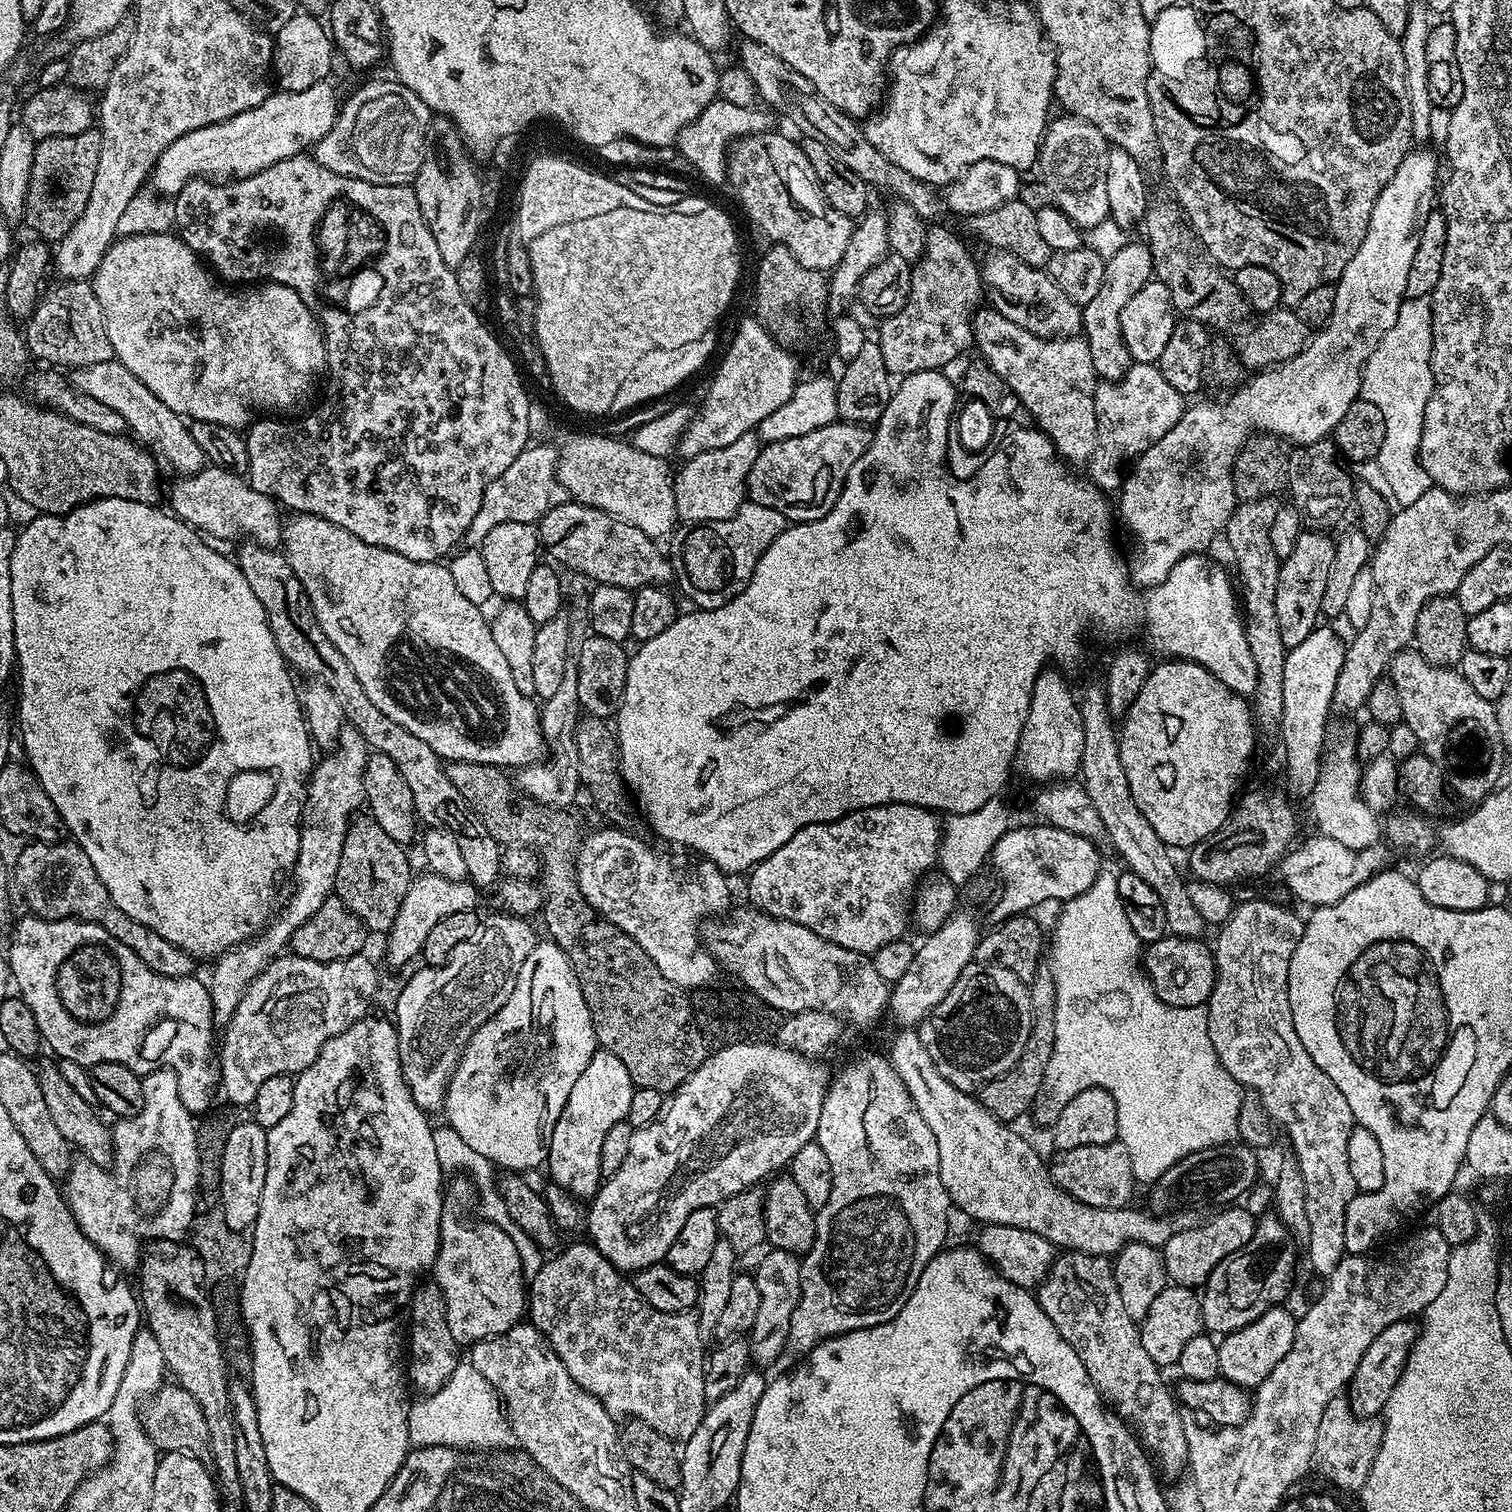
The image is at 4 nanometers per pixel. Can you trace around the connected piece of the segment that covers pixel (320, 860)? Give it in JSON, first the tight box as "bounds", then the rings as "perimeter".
{"bounds":[207,726,370,1025],"perimeter":[[[346,726],[338,738],[335,750],[327,753],[323,757],[324,761],[321,764],[319,761],[313,767],[308,781],[304,813],[300,816],[298,854],[295,864],[290,869],[292,893],[289,894],[284,909],[281,912],[279,909],[275,913],[274,919],[267,925],[263,935],[241,942],[237,948],[231,948],[229,952],[224,952],[211,965],[211,967],[213,966],[212,980],[207,981],[207,986],[212,999],[212,1013],[217,1025],[228,1025],[234,1010],[238,1010],[238,1002],[247,992],[249,986],[266,970],[268,964],[271,964],[291,945],[294,930],[298,930],[298,926],[302,926],[302,922],[314,918],[314,914],[322,906],[322,902],[326,902],[326,898],[333,895],[346,830],[352,825],[353,819],[357,815],[358,809],[356,807],[359,804],[361,807],[365,803],[364,767],[369,755],[370,749],[366,738],[357,728]]]}

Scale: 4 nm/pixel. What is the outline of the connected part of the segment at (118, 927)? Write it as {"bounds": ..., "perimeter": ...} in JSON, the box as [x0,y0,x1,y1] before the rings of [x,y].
{"bounds":[14,842,198,976],"perimeter":[[[75,842],[25,843],[22,854],[18,854],[18,862],[14,866],[14,880],[15,883],[17,880],[26,888],[28,904],[32,907],[29,909],[33,916],[39,916],[42,920],[78,920],[86,924],[102,926],[102,930],[106,930],[106,934],[110,934],[110,938],[118,938],[118,942],[122,942],[122,946],[130,946],[130,950],[134,950],[134,954],[138,954],[138,958],[142,958],[142,962],[146,962],[146,966],[150,966],[150,970],[163,976],[191,976],[197,971],[195,969],[198,967],[197,961],[189,952],[166,942],[166,938],[162,938],[162,934],[154,934],[154,930],[150,930],[150,926],[142,926],[142,922],[134,922],[134,918],[130,918],[130,914],[122,914],[122,910],[118,910],[118,906],[114,906],[114,898],[110,898],[106,886],[102,886],[102,878],[98,878],[90,858],[86,858],[86,850],[82,850],[80,845]]]}

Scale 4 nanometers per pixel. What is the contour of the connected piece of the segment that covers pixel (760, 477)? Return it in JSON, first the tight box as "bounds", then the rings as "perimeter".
{"bounds":[747,422,872,522],"perimeter":[[[833,422],[798,438],[765,443],[748,475],[747,499],[778,510],[788,522],[821,520],[840,497],[850,466],[862,458],[871,440],[872,432],[865,425]]]}

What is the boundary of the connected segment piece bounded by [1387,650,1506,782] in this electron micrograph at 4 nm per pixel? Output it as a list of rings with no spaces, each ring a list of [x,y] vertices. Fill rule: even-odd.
[[[1405,650],[1397,654],[1392,659],[1392,663],[1388,665],[1387,675],[1394,682],[1394,687],[1398,690],[1398,698],[1402,702],[1402,714],[1404,715],[1403,723],[1410,726],[1410,730],[1414,730],[1414,734],[1418,734],[1418,742],[1420,743],[1423,755],[1429,756],[1435,764],[1439,764],[1445,770],[1457,768],[1460,772],[1465,772],[1463,775],[1470,782],[1475,780],[1482,780],[1494,767],[1494,762],[1505,762],[1506,753],[1504,751],[1504,744],[1500,740],[1500,731],[1498,730],[1498,718],[1496,717],[1496,706],[1493,701],[1482,698],[1482,694],[1478,694],[1471,688],[1470,682],[1466,682],[1466,678],[1462,678],[1462,674],[1455,668],[1439,668],[1430,662],[1426,662],[1426,658],[1422,658],[1422,654],[1415,650]]]

